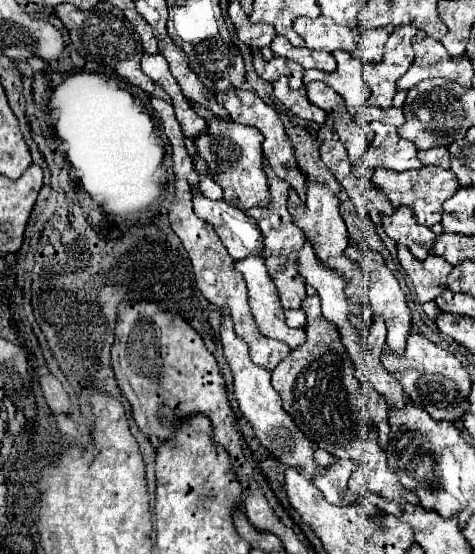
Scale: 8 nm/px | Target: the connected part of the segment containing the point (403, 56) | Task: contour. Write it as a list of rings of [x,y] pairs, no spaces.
[[[393,33],[391,41],[385,45],[383,61],[381,63],[369,63],[363,67],[365,83],[371,89],[371,95],[365,101],[365,105],[389,109],[391,99],[397,91],[395,81],[407,73],[411,63],[413,63],[413,53],[411,53],[411,47],[407,45],[405,35]]]

